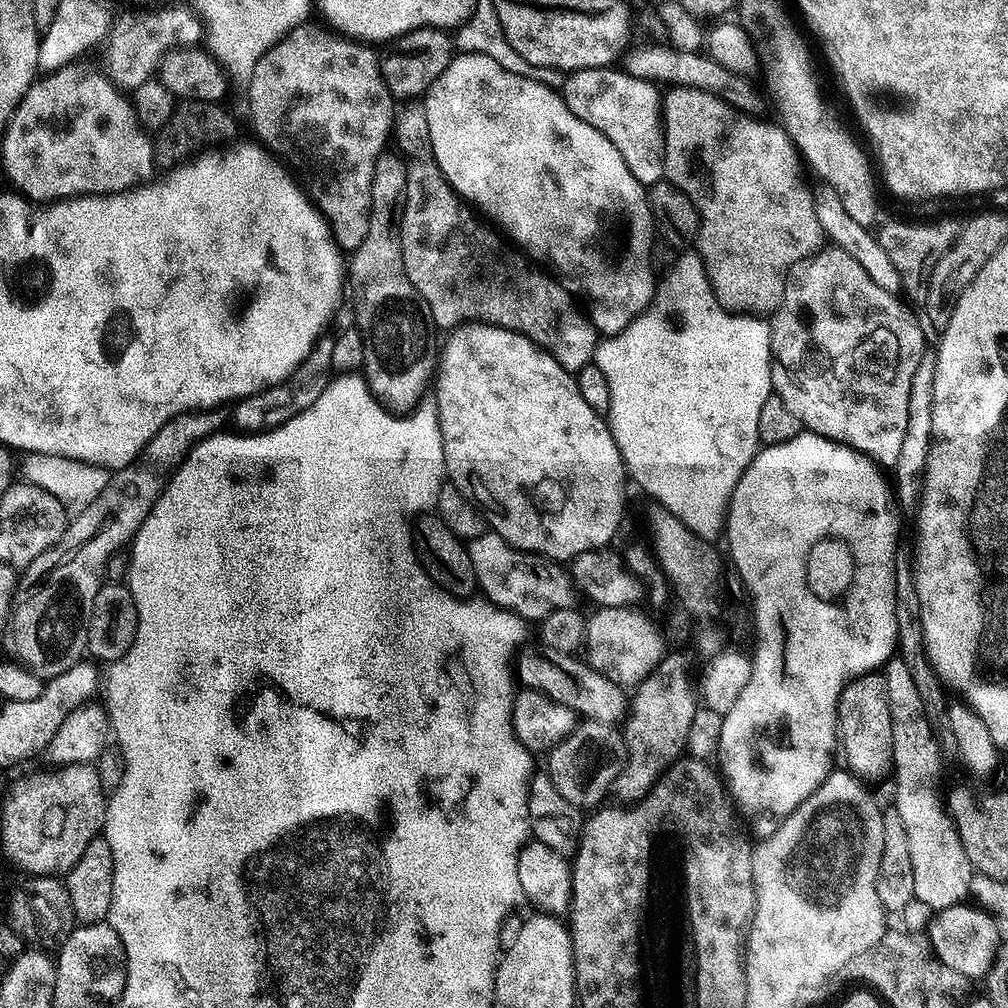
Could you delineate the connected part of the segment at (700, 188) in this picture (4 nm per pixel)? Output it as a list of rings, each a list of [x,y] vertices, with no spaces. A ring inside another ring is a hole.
[[[672,86],[662,96],[662,135],[664,137],[664,174],[669,184],[678,186],[694,202],[700,215],[700,234],[698,237],[698,251],[708,270],[708,282],[716,291],[716,296],[725,308],[730,308],[745,314],[771,314],[782,302],[784,285],[797,264],[808,259],[809,256],[821,251],[826,235],[820,225],[821,213],[814,207],[814,196],[808,193],[806,185],[800,181],[801,154],[793,144],[793,140],[779,123],[767,124],[752,114],[745,114],[737,110],[720,96],[712,92],[703,92],[697,88],[681,88]]]

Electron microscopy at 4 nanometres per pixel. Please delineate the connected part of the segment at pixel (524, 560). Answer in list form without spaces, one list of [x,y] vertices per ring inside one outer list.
[[[485,530],[480,536],[467,541],[468,557],[472,563],[472,575],[475,583],[485,597],[502,608],[527,613],[531,604],[548,604],[549,609],[573,607],[573,577],[563,572],[561,565],[549,562],[543,556],[535,556],[532,552],[523,552],[510,546],[497,532]]]

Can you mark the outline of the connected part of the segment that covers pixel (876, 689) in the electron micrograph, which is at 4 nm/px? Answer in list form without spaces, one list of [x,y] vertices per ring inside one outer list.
[[[879,671],[869,672],[867,676],[859,676],[858,679],[852,680],[842,690],[840,695],[840,704],[836,707],[836,715],[838,717],[838,736],[842,741],[842,752],[844,748],[844,760],[847,771],[852,775],[860,777],[865,782],[873,782],[872,780],[880,780],[883,776],[891,777],[894,772],[894,763],[892,761],[892,719],[890,718],[890,706],[888,705],[888,686],[885,677]]]

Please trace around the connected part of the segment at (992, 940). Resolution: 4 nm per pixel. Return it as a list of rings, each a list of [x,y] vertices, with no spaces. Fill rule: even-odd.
[[[968,902],[939,909],[926,935],[932,940],[935,959],[944,968],[946,966],[950,971],[957,972],[958,975],[965,976],[968,980],[983,981],[987,977],[1002,943],[1000,928],[996,925],[995,918],[980,908],[971,908]]]

